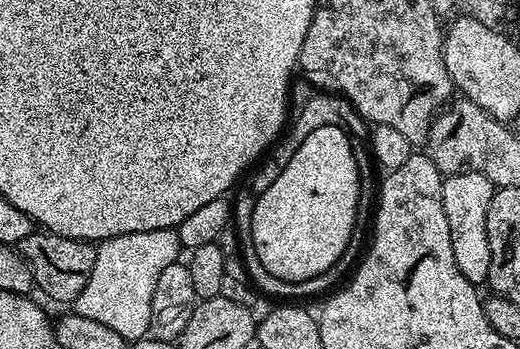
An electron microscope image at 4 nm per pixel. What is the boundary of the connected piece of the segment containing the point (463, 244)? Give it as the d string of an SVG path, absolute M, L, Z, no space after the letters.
M464 172L454 176L445 176L441 181L443 214L447 214L447 230L451 230L451 251L455 254L455 266L467 282L478 286L489 279L491 270L491 242L487 242L487 206L495 185L483 174Z

